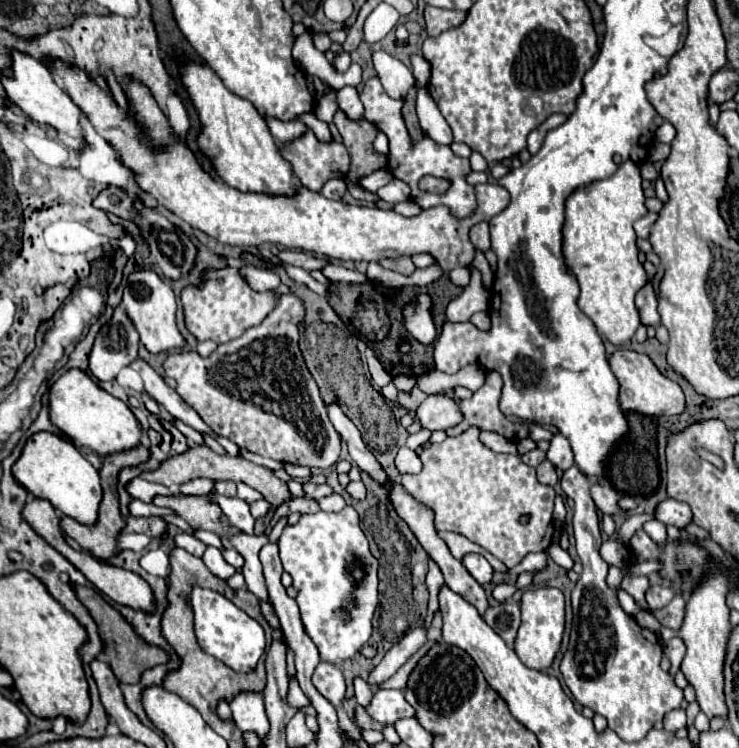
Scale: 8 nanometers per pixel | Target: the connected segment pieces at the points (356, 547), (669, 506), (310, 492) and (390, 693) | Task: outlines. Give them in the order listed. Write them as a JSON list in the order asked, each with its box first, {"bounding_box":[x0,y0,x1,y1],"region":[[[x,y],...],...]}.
[{"bounding_box":[279,506,379,664],"region":[[[353,506],[341,512],[305,514],[297,524],[285,526],[279,538],[283,570],[293,578],[297,604],[307,636],[319,648],[321,660],[339,664],[353,658],[371,638],[373,614],[379,604],[377,558],[369,552],[367,538],[359,526]]]},{"bounding_box":[653,498,691,530],"region":[[[671,498],[659,502],[655,506],[655,510],[653,510],[653,516],[657,520],[661,520],[663,524],[673,524],[673,526],[677,526],[681,530],[691,522],[691,510],[689,510],[689,506],[683,504],[683,502],[671,500]]]},{"bounding_box":[303,482,333,500],"region":[[[305,482],[305,484],[303,484],[303,490],[305,490],[305,496],[311,498],[311,500],[319,500],[319,498],[329,496],[329,494],[333,492],[327,484],[319,486],[319,484],[313,484],[313,482]]]},{"bounding_box":[365,688,415,724],"region":[[[379,688],[373,694],[373,700],[365,708],[365,712],[381,724],[395,724],[395,720],[399,718],[415,716],[415,710],[405,702],[401,690],[383,690],[383,688]]]}]

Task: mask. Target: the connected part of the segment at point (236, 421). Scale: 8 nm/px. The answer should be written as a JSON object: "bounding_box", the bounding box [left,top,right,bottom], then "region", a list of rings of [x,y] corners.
{"bounding_box":[163,292,341,468],"region":[[[287,292],[281,296],[277,308],[263,320],[261,326],[249,328],[243,336],[227,344],[219,344],[219,348],[207,358],[199,356],[195,350],[169,354],[163,362],[163,370],[165,376],[175,378],[177,394],[201,416],[201,420],[215,434],[233,440],[237,446],[243,446],[249,452],[279,462],[291,462],[309,468],[331,468],[341,454],[341,436],[327,418],[327,408],[319,394],[319,386],[307,370],[307,364],[299,350],[299,324],[303,320],[303,300],[297,294]]]}

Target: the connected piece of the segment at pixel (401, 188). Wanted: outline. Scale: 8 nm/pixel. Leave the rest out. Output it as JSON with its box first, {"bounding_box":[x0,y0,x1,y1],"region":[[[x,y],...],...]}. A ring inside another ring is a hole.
{"bounding_box":[377,178,409,204],"region":[[[393,178],[389,184],[385,184],[383,188],[379,188],[377,194],[379,194],[381,200],[397,204],[397,202],[403,202],[403,200],[409,198],[409,186],[403,180]]]}

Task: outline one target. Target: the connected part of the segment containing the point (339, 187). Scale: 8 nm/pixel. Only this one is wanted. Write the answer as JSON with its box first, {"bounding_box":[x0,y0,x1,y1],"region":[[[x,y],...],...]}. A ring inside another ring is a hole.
{"bounding_box":[321,178,347,200],"region":[[[335,178],[335,180],[329,180],[323,188],[321,188],[321,194],[325,198],[331,198],[331,200],[341,200],[341,196],[347,192],[347,186],[341,178]]]}

